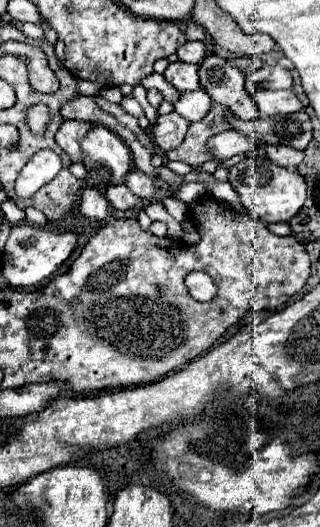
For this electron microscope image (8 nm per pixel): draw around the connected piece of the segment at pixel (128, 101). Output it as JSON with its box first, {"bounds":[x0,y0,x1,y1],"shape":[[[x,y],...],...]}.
{"bounds":[119,95,145,119],"shape":[[[127,95],[127,97],[123,97],[123,101],[119,103],[121,105],[121,109],[125,111],[125,113],[129,113],[129,115],[133,115],[135,119],[139,119],[139,117],[143,117],[145,115],[145,111],[143,111],[143,107],[137,103],[137,99],[135,97],[131,97],[131,95]]]}

